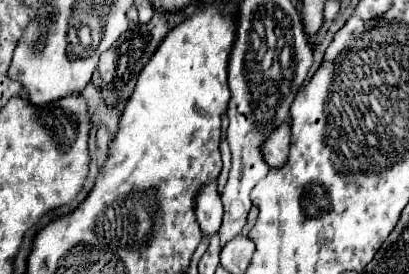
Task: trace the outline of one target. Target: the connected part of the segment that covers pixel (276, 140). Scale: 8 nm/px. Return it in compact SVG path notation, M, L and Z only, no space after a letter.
M287 119L263 143L263 159L267 159L269 169L281 169L287 163L289 143L291 143L291 129L289 129L289 119Z

